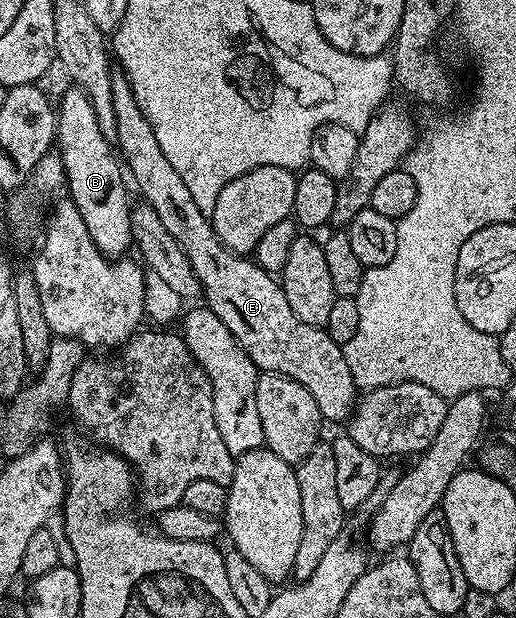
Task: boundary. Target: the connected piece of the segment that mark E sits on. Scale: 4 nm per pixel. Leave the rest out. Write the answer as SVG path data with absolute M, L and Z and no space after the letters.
M114 73L111 80L111 104L115 104L115 126L117 137L116 147L123 157L127 167L128 177L137 185L137 190L142 194L144 205L155 208L155 216L175 240L179 240L179 248L187 252L187 260L191 260L191 268L195 268L195 276L201 285L204 305L209 307L229 331L231 336L247 352L247 356L256 364L258 371L267 374L282 374L307 388L311 396L315 396L315 404L319 404L321 417L326 423L348 423L359 401L359 391L355 380L351 376L351 368L347 368L347 360L343 347L335 344L331 336L324 328L303 324L295 312L291 312L291 304L287 304L287 296L283 292L280 281L274 275L269 274L262 266L257 265L252 257L237 254L227 249L216 235L215 228L210 222L210 215L205 214L195 204L191 197L187 184L183 184L183 176L171 168L167 156L163 156L163 148L159 148L159 140L155 140L155 132L145 116L143 110L135 100L135 92L131 92L131 84L125 79L124 73Z

